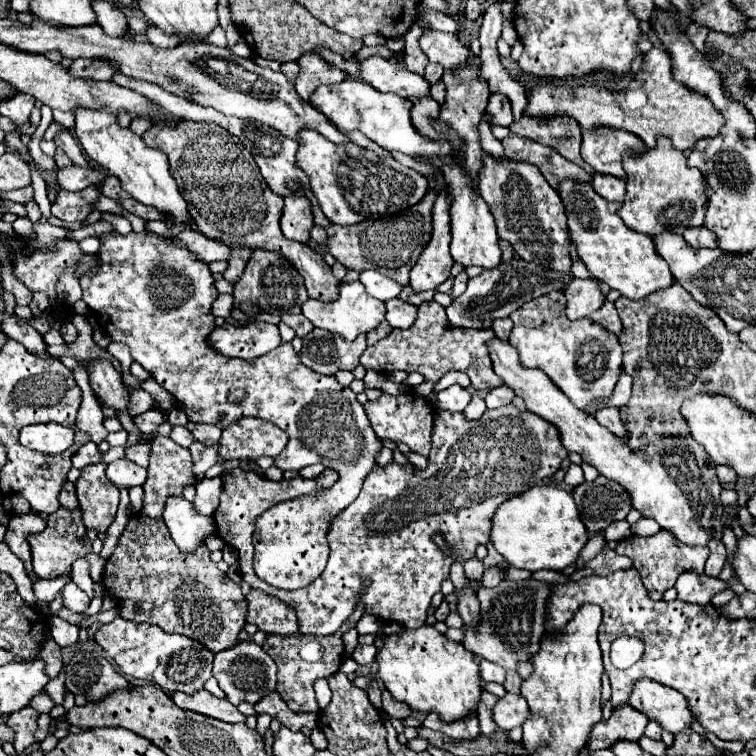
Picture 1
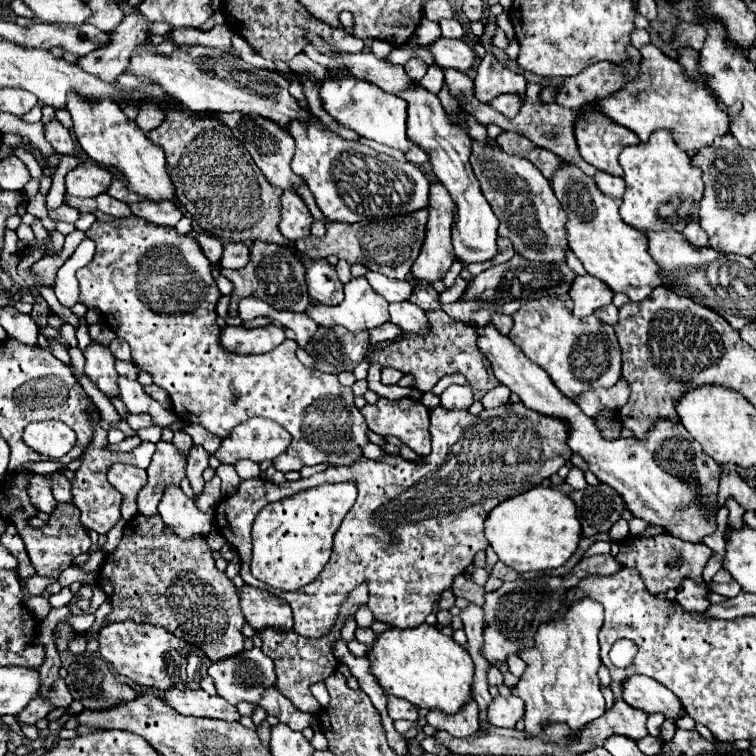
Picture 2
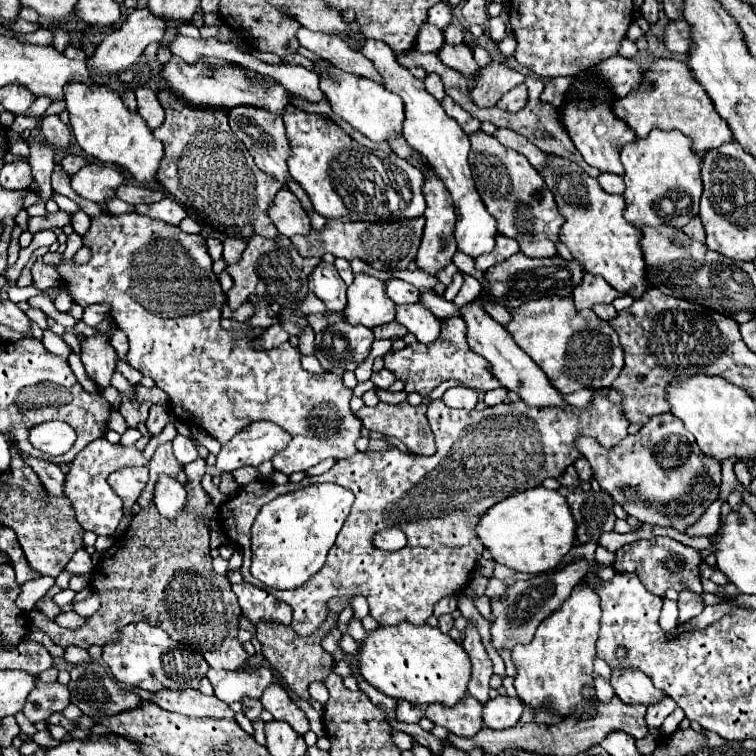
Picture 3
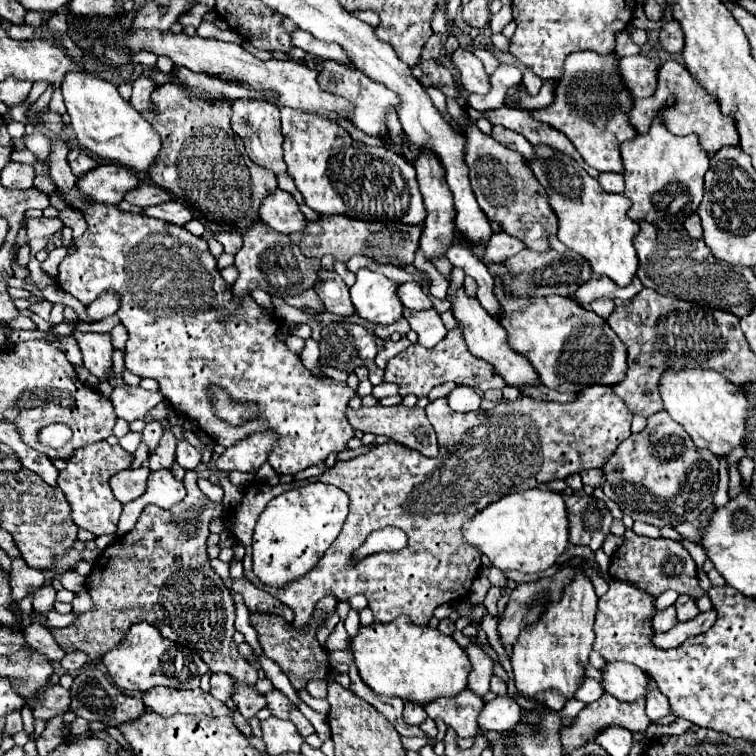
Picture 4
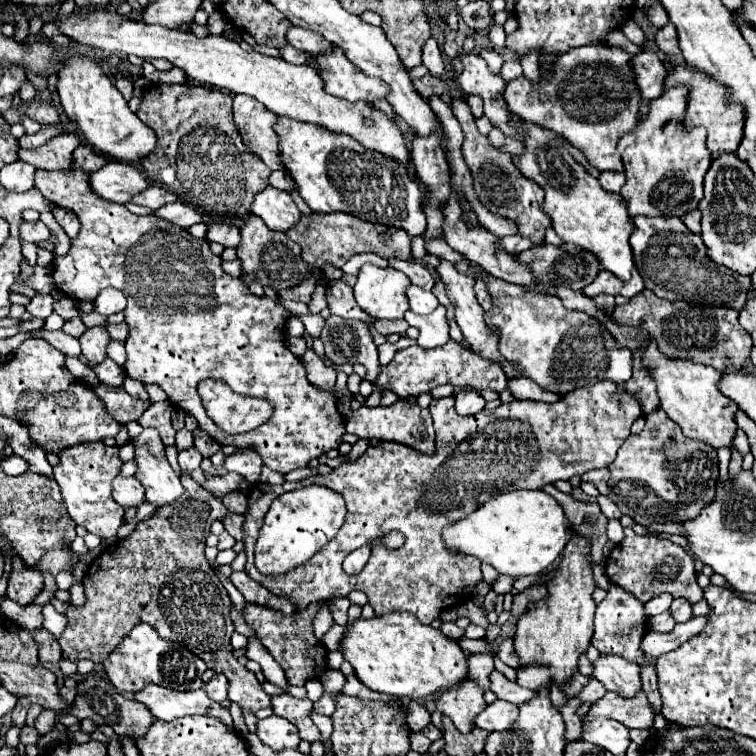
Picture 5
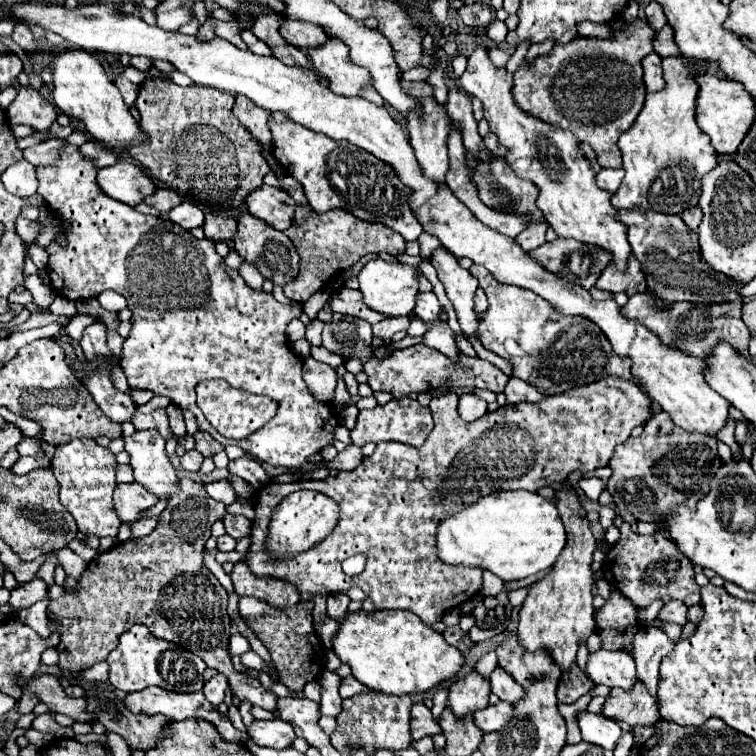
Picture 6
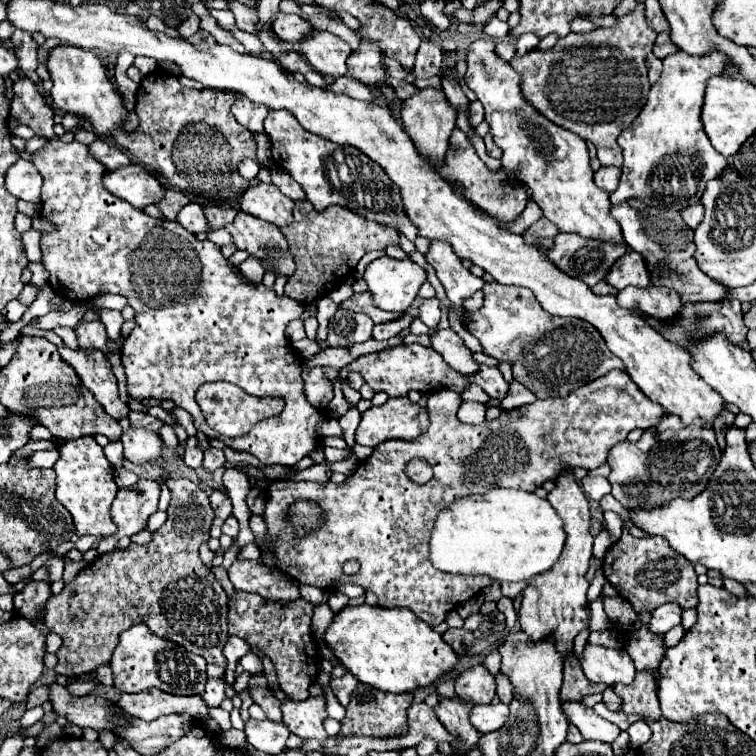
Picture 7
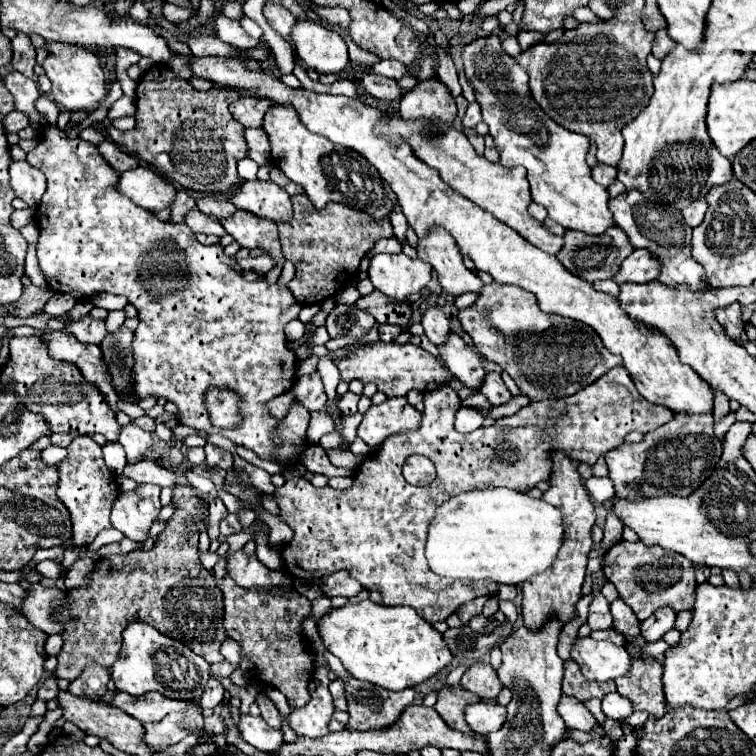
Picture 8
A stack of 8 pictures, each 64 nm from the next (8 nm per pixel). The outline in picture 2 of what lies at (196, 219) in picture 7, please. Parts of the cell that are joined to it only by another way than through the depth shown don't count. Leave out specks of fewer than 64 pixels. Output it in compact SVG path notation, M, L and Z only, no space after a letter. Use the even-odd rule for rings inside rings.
M132 202L128 204L132 214L138 218L144 218L152 224L160 224L160 226L176 226L176 222L182 218L180 208L176 208L176 204L148 204L148 202Z

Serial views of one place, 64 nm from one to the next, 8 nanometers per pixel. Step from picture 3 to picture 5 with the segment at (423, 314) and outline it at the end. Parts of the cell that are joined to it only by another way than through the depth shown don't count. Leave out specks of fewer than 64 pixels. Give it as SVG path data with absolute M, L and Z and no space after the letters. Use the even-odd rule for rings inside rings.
M438 306L432 314L428 316L420 316L420 314L414 314L414 312L406 312L406 322L414 328L420 330L420 336L418 336L418 344L422 348L436 348L440 344L446 344L448 342L448 322L446 322L446 308L444 306Z

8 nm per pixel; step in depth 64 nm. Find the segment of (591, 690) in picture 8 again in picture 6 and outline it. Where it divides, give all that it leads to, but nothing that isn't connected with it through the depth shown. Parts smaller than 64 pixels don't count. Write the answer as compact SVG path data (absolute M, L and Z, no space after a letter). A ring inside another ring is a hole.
M572 664L568 674L564 674L558 682L558 702L566 704L576 702L592 686L594 686L594 682L576 664Z

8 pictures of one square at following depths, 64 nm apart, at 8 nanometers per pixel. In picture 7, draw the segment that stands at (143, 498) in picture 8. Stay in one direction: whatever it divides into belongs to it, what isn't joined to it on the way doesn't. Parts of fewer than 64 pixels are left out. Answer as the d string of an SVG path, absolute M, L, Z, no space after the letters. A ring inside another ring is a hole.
M138 480L130 488L118 490L112 502L112 520L118 526L118 532L102 539L97 548L99 555L115 549L122 537L131 537L146 528L146 518L156 512L160 498L160 486L156 482Z

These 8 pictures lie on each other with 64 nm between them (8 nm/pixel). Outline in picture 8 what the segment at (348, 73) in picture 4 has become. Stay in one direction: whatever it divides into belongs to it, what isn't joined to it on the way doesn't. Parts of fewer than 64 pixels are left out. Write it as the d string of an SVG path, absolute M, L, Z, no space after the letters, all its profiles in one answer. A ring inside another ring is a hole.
M310 22L296 24L292 40L298 58L308 68L314 68L320 74L344 72L348 64L348 48L344 40L326 28L320 28Z

